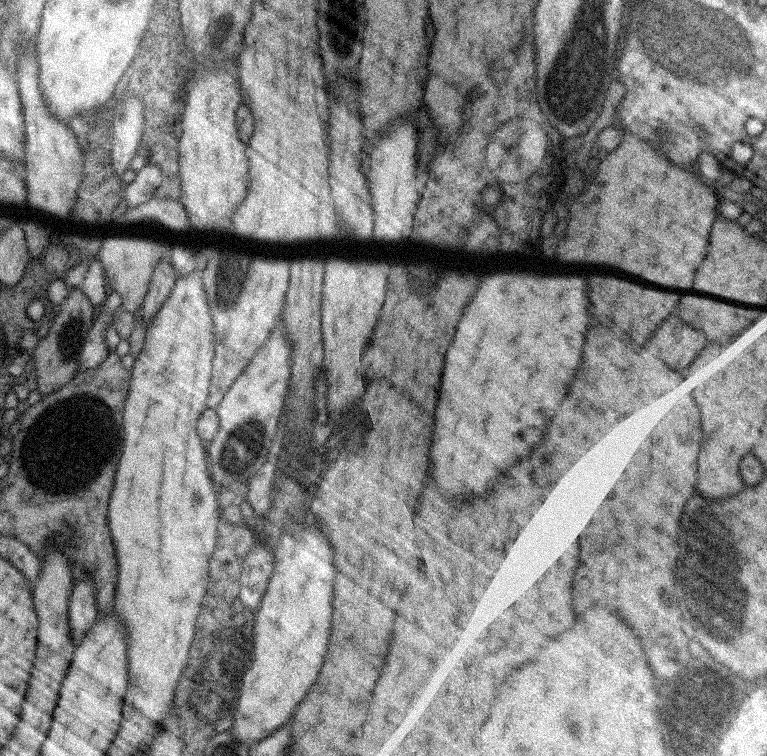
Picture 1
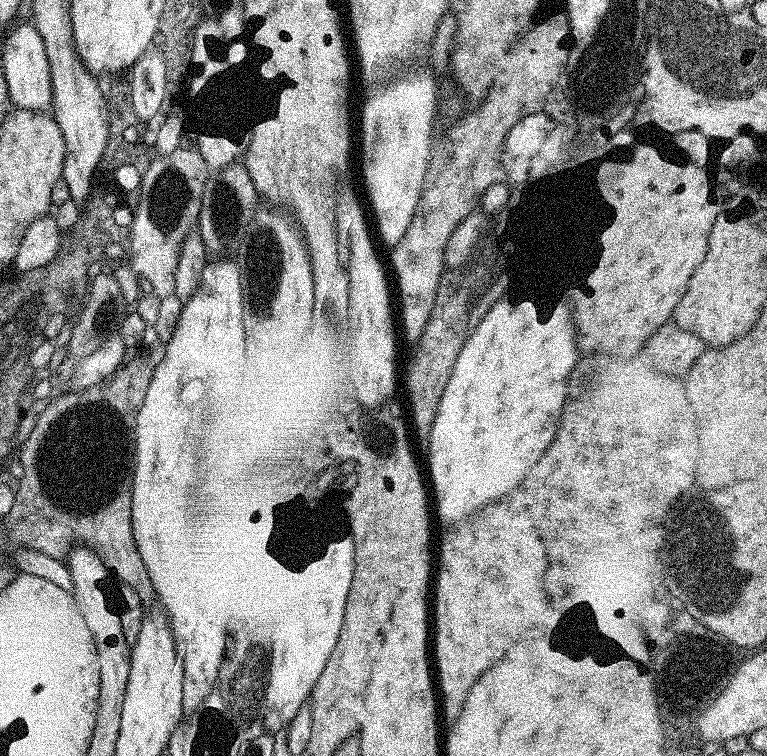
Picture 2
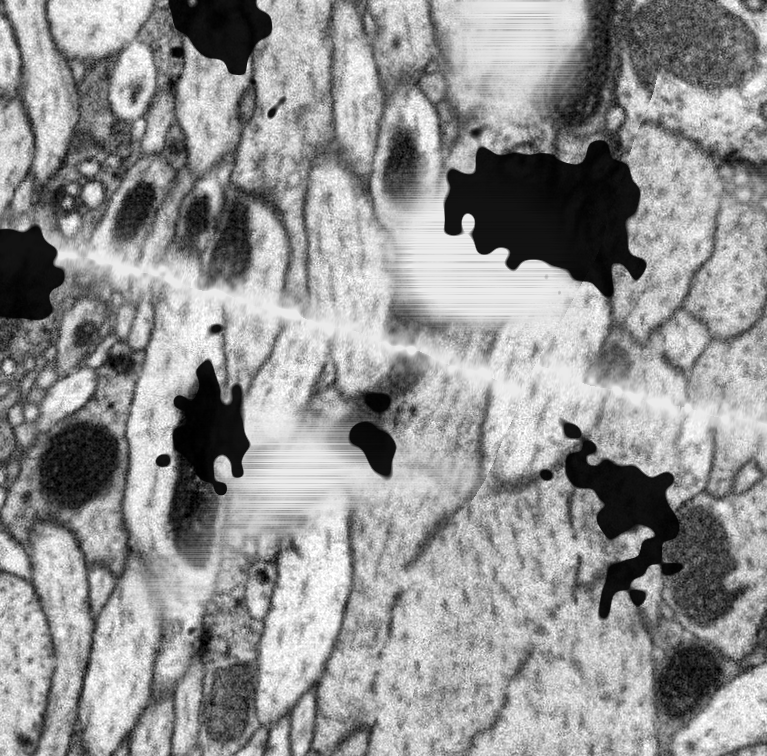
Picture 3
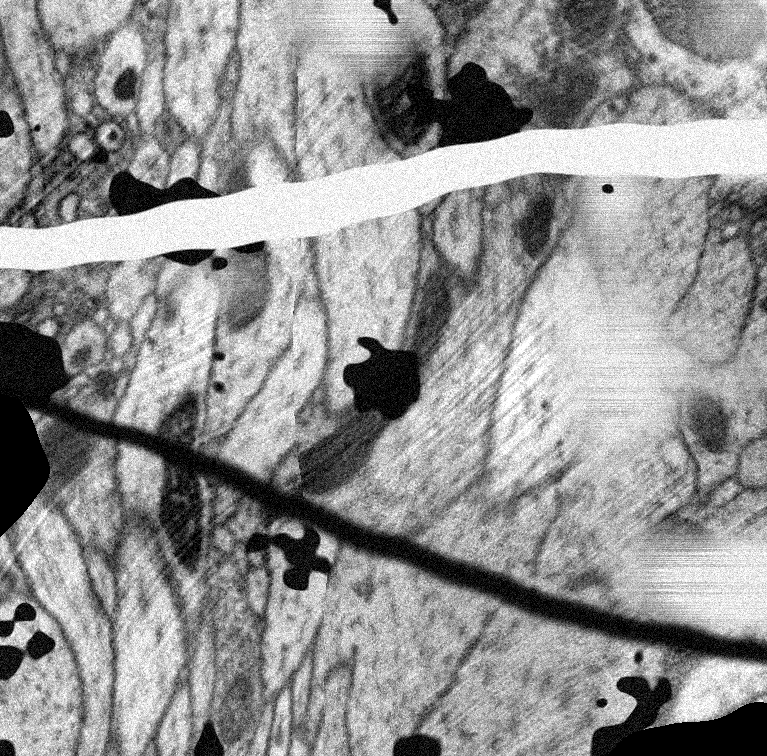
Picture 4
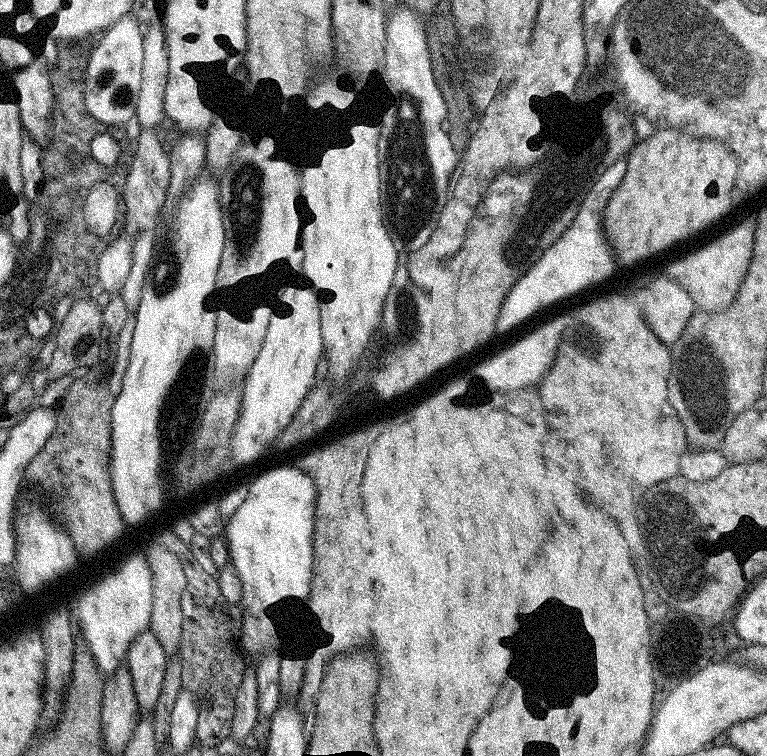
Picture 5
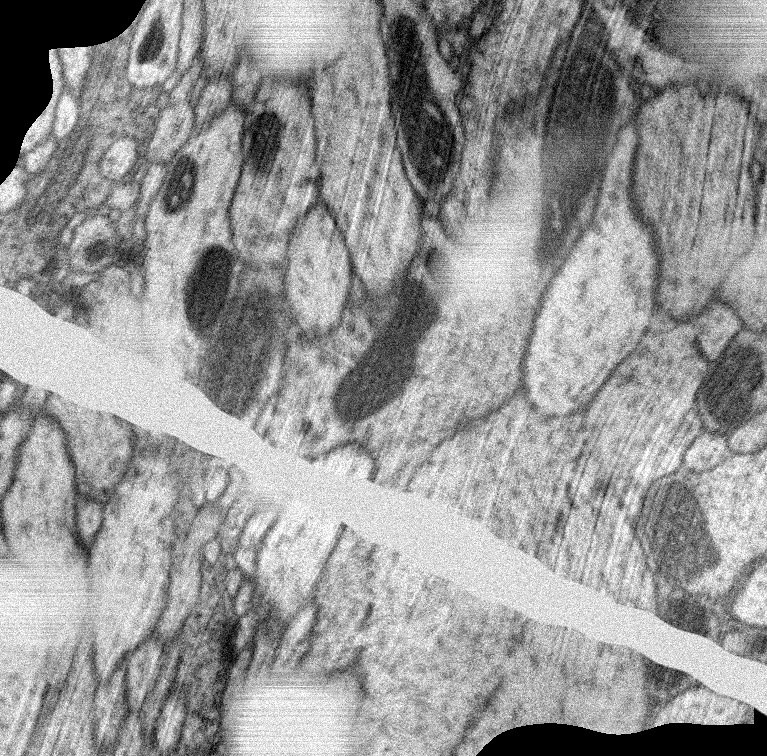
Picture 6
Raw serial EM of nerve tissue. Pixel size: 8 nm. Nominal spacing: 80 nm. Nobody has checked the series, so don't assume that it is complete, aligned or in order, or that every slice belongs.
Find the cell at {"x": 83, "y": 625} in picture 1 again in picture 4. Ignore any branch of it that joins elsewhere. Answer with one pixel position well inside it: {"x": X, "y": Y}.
{"x": 102, "y": 574}

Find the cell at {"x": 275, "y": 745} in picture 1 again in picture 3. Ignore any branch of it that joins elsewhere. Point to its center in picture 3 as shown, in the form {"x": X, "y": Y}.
{"x": 303, "y": 719}

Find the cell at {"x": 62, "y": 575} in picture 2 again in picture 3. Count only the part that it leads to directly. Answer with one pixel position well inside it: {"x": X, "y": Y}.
{"x": 7, "y": 553}

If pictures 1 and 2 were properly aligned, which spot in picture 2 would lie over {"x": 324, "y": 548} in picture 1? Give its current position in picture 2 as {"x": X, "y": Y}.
{"x": 341, "y": 558}

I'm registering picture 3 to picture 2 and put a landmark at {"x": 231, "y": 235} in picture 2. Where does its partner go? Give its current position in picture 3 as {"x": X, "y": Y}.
{"x": 196, "y": 256}

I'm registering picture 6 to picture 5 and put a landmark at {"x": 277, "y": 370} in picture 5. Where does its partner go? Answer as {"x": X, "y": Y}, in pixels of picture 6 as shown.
{"x": 310, "y": 289}

